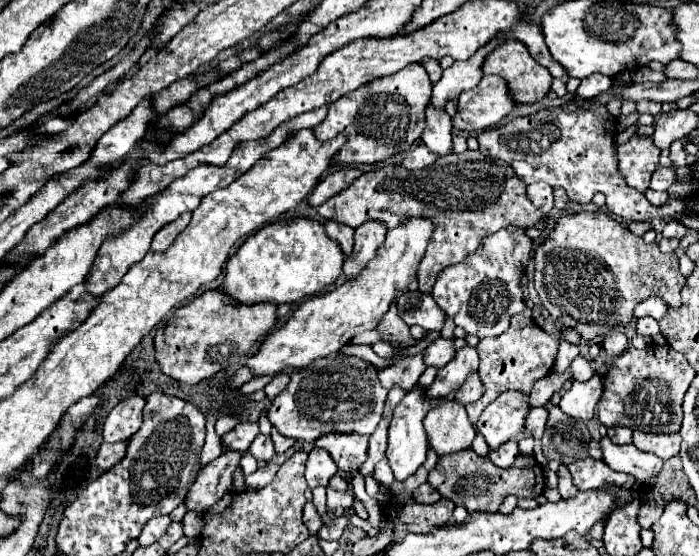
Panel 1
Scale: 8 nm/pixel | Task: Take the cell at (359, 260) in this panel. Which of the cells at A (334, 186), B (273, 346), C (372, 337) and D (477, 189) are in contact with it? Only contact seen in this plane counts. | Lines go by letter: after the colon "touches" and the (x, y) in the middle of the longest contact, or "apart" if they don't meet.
A: apart
B: touches (371, 258)
C: apart
D: touches (374, 220)

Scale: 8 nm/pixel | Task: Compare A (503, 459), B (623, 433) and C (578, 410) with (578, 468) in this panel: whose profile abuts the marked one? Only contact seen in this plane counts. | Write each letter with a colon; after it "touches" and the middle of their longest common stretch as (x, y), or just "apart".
A: apart
B: apart
C: apart

